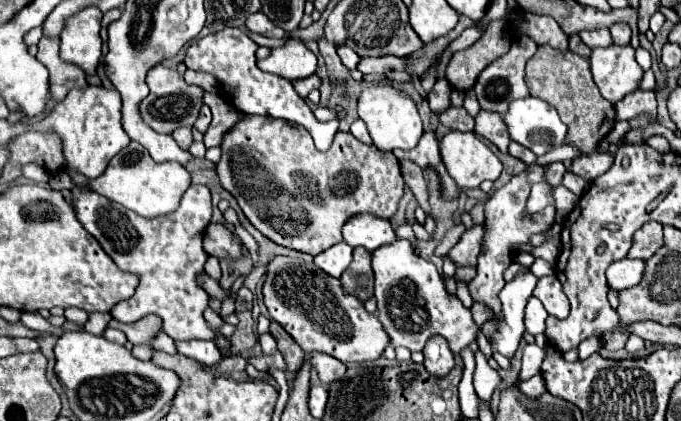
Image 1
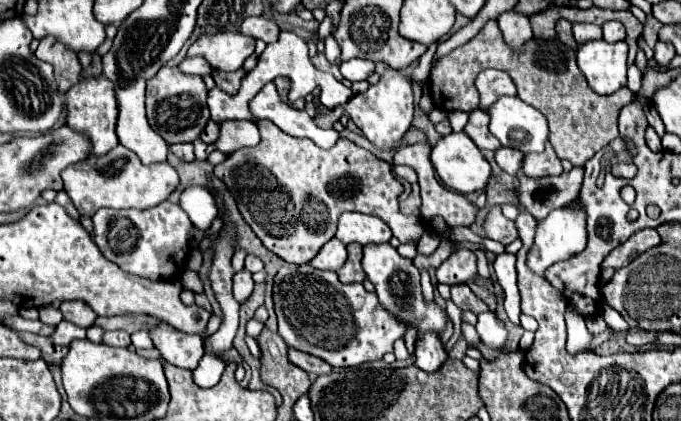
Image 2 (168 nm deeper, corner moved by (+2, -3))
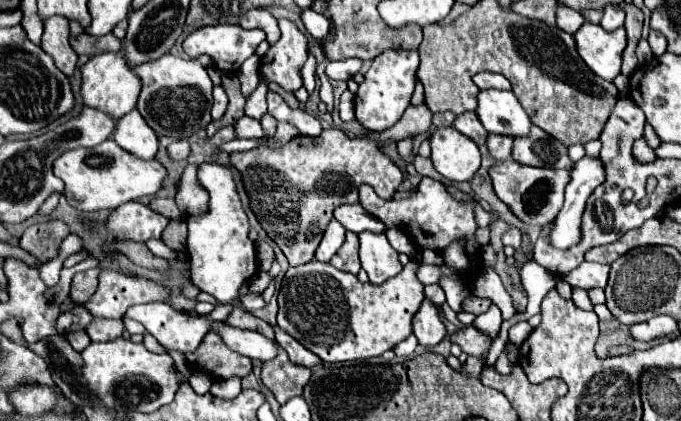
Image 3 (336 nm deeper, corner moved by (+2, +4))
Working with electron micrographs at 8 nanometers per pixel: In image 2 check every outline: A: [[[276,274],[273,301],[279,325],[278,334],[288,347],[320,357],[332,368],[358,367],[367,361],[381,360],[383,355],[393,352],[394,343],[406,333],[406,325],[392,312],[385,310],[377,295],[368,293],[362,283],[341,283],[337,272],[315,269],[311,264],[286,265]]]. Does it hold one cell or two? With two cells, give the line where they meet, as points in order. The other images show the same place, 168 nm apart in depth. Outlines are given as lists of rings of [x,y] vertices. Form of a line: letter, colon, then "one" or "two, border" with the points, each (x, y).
A: one

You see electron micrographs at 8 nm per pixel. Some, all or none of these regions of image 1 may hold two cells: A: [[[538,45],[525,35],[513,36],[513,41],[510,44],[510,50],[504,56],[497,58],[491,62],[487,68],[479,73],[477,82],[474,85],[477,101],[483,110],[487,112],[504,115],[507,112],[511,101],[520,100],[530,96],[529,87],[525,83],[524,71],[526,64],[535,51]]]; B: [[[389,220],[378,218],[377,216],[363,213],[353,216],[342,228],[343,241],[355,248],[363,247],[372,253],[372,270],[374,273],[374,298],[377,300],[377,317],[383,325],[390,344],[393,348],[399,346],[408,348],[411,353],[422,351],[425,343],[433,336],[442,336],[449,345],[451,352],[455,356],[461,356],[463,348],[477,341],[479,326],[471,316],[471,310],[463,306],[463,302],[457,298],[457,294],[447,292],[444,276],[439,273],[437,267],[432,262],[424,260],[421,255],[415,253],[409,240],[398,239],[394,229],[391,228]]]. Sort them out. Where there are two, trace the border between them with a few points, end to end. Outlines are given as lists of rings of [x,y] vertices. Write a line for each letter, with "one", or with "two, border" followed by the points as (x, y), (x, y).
A: one
B: two, border (398, 239), (379, 247), (372, 253)

